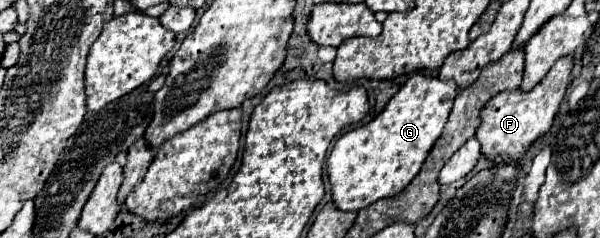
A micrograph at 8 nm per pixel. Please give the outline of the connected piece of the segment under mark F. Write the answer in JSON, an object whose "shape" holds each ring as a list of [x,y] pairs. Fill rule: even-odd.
{"shape":[[[573,55],[561,57],[541,79],[541,83],[535,85],[531,91],[521,91],[521,89],[501,91],[487,101],[487,105],[481,111],[481,127],[477,129],[475,135],[481,143],[481,151],[485,157],[505,155],[501,161],[517,161],[519,157],[525,155],[525,151],[537,137],[549,131],[553,117],[571,83],[573,65],[575,65]]]}

